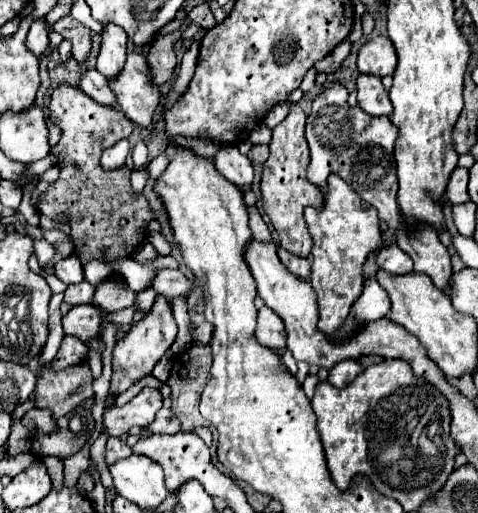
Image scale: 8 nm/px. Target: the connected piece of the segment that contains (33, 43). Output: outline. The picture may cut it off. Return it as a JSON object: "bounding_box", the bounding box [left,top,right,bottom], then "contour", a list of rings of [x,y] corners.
{"bounding_box":[26,18,48,56],"contour":[[[38,18],[32,22],[32,28],[28,32],[28,38],[26,38],[26,46],[32,54],[36,56],[42,56],[48,48],[48,24],[46,24],[46,18]]]}

